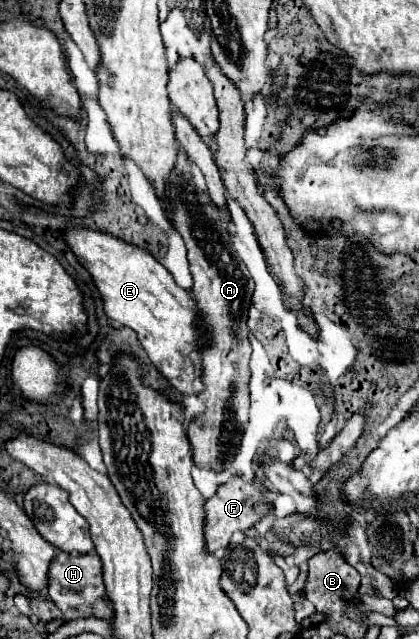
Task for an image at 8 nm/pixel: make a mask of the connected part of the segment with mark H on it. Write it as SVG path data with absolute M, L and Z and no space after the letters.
M59 552L49 568L49 598L57 604L57 608L67 616L67 620L77 618L101 618L111 620L113 608L111 600L105 594L101 560L95 554L65 554Z

